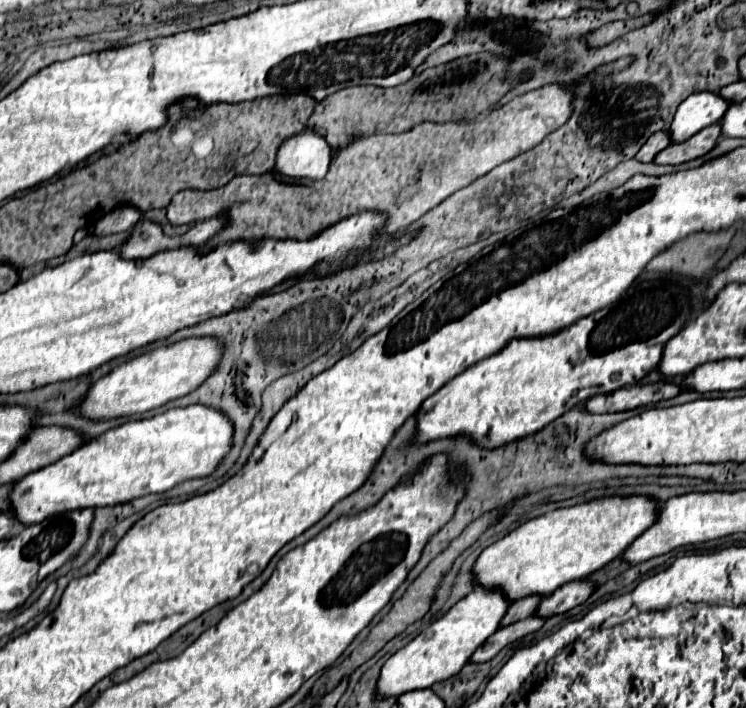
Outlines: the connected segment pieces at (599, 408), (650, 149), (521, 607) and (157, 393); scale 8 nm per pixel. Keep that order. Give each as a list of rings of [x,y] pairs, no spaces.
[[[653,382],[653,384],[635,384],[629,388],[615,390],[611,394],[597,394],[591,400],[587,400],[587,410],[595,410],[595,414],[601,412],[621,412],[631,410],[639,406],[657,404],[661,400],[669,400],[677,394],[681,394],[683,388],[675,382]]]
[[[663,130],[663,132],[655,132],[643,146],[641,146],[641,150],[637,152],[637,156],[635,156],[635,160],[639,160],[639,162],[651,162],[653,158],[655,158],[655,154],[659,152],[659,150],[663,150],[663,148],[667,148],[671,144],[671,140],[669,140],[669,134]]]
[[[531,594],[531,596],[525,596],[525,598],[519,598],[517,602],[513,602],[501,622],[501,626],[505,626],[507,622],[517,622],[519,618],[527,618],[529,614],[535,614],[539,602],[543,600],[543,596],[537,596],[537,594]]]
[[[205,336],[205,338],[185,338],[177,344],[163,346],[149,350],[133,360],[117,366],[107,376],[103,376],[91,390],[87,398],[83,398],[79,410],[89,418],[119,418],[119,416],[133,416],[143,414],[153,408],[159,408],[175,398],[181,398],[193,390],[197,390],[215,370],[223,358],[225,344],[219,338]]]

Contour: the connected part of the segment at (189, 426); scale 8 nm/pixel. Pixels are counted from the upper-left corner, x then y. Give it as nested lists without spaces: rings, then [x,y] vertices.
[[[203,404],[171,408],[153,418],[125,422],[113,430],[103,432],[97,438],[91,438],[79,450],[63,456],[61,460],[21,478],[15,484],[15,490],[11,494],[13,512],[19,518],[19,522],[35,524],[51,514],[59,514],[67,510],[113,506],[113,504],[129,502],[133,498],[141,498],[145,494],[167,492],[185,480],[203,478],[215,472],[217,466],[223,462],[223,458],[231,452],[233,436],[235,436],[233,420],[227,414],[223,414],[223,410],[213,406],[203,406]]]

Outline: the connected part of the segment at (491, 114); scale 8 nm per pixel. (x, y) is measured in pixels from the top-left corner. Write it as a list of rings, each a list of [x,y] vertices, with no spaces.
[[[545,84],[539,90],[531,90],[513,98],[509,104],[489,110],[479,120],[469,124],[445,122],[445,124],[421,124],[409,132],[401,134],[379,134],[355,140],[351,146],[333,152],[331,170],[327,178],[313,182],[309,178],[289,178],[279,172],[267,172],[261,176],[235,176],[229,184],[215,188],[215,190],[183,190],[177,192],[171,204],[167,206],[167,220],[171,224],[195,224],[203,218],[211,218],[221,210],[227,210],[231,222],[225,230],[215,234],[201,250],[211,250],[219,242],[229,242],[231,238],[311,238],[323,226],[331,226],[359,210],[383,210],[389,214],[387,232],[397,232],[401,228],[411,226],[419,220],[427,210],[443,202],[449,194],[465,188],[475,178],[487,174],[495,166],[503,164],[505,160],[515,158],[521,152],[527,152],[531,146],[537,146],[547,134],[555,132],[559,126],[567,122],[573,114],[573,100],[575,100],[575,86],[569,84]]]

